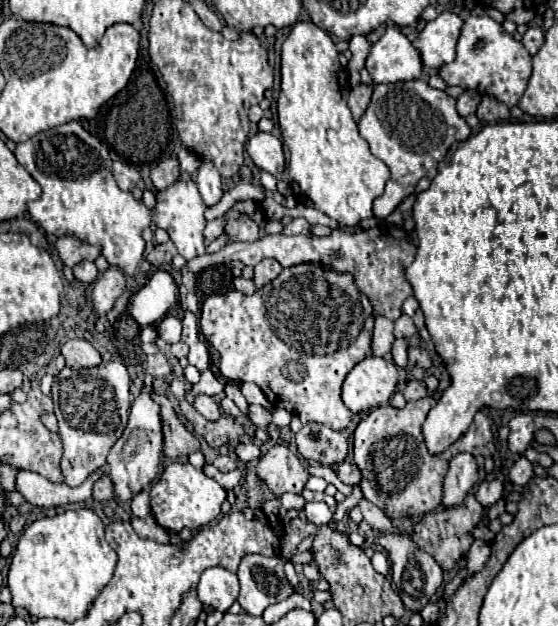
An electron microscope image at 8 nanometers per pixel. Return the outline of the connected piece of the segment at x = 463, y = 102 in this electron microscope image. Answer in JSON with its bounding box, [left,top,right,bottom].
[457,90,481,116]

